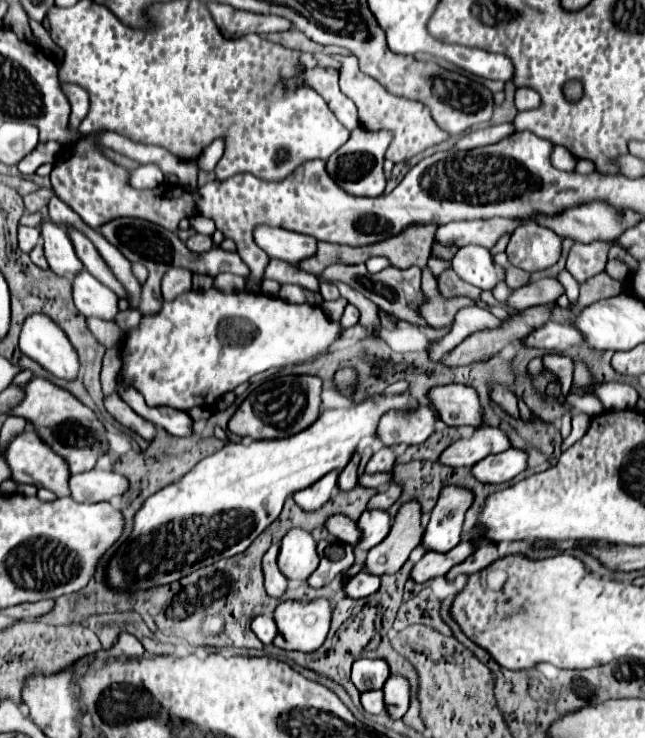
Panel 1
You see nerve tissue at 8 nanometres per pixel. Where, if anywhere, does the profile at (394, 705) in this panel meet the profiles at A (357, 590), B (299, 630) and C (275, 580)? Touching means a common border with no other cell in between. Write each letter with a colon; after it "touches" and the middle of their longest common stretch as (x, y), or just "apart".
A: apart
B: apart
C: apart

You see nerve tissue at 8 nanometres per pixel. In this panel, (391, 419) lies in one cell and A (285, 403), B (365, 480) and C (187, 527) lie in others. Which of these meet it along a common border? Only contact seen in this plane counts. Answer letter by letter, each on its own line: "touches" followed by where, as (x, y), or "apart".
A: apart
B: apart
C: touches (390, 410)

